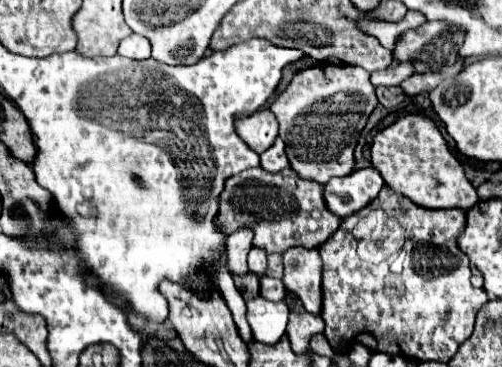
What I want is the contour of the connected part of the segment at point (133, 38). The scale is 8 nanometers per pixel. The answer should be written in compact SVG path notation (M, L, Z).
M128 35L126 39L120 41L118 55L128 57L128 59L148 59L150 57L148 39L144 39L140 35Z

